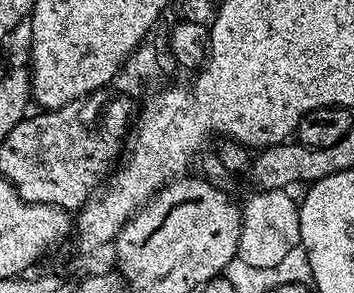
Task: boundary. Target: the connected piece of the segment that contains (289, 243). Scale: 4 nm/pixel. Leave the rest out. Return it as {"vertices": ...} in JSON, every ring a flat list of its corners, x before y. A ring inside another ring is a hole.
{"vertices":[[270,188,253,191,248,201,243,201,240,214,239,263,248,268,276,268,300,243,300,209,292,201,291,191]]}

